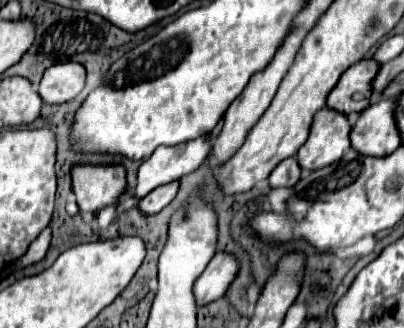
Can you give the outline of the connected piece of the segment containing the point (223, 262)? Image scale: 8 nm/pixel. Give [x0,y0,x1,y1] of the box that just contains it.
[194,254,238,308]

